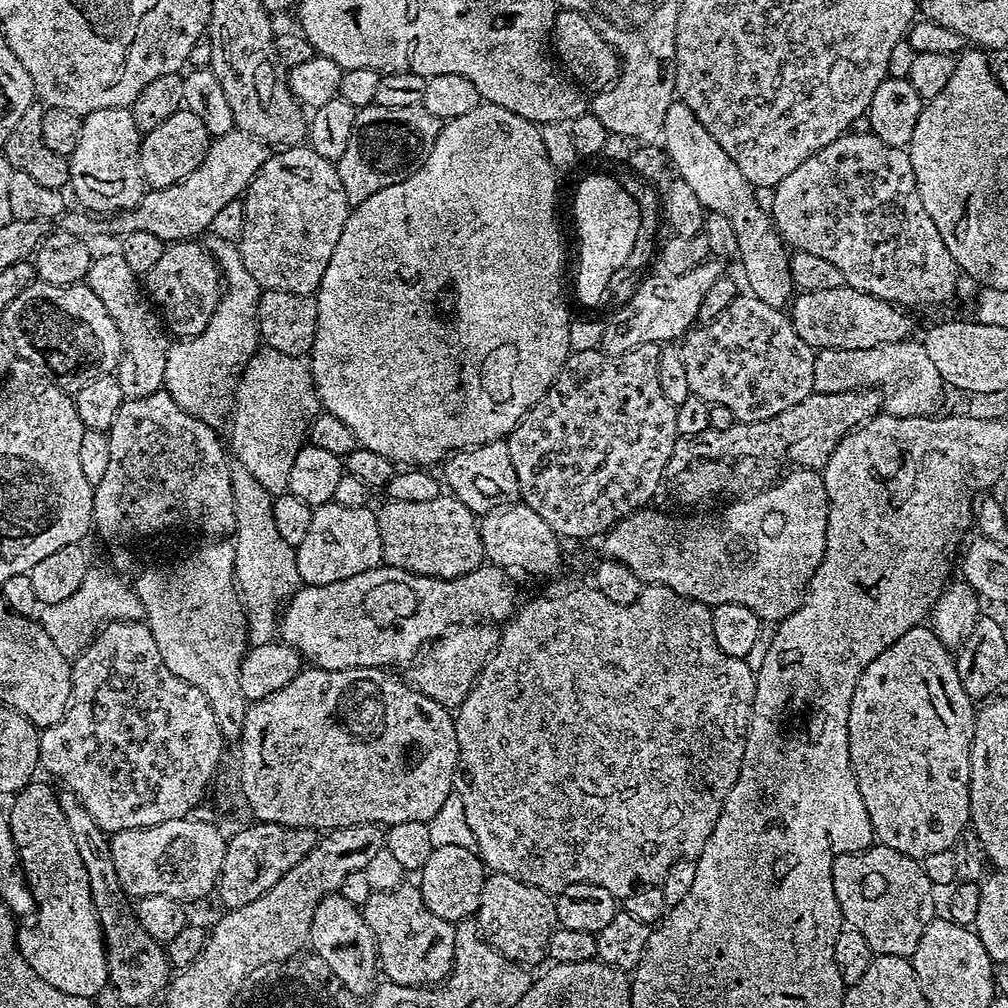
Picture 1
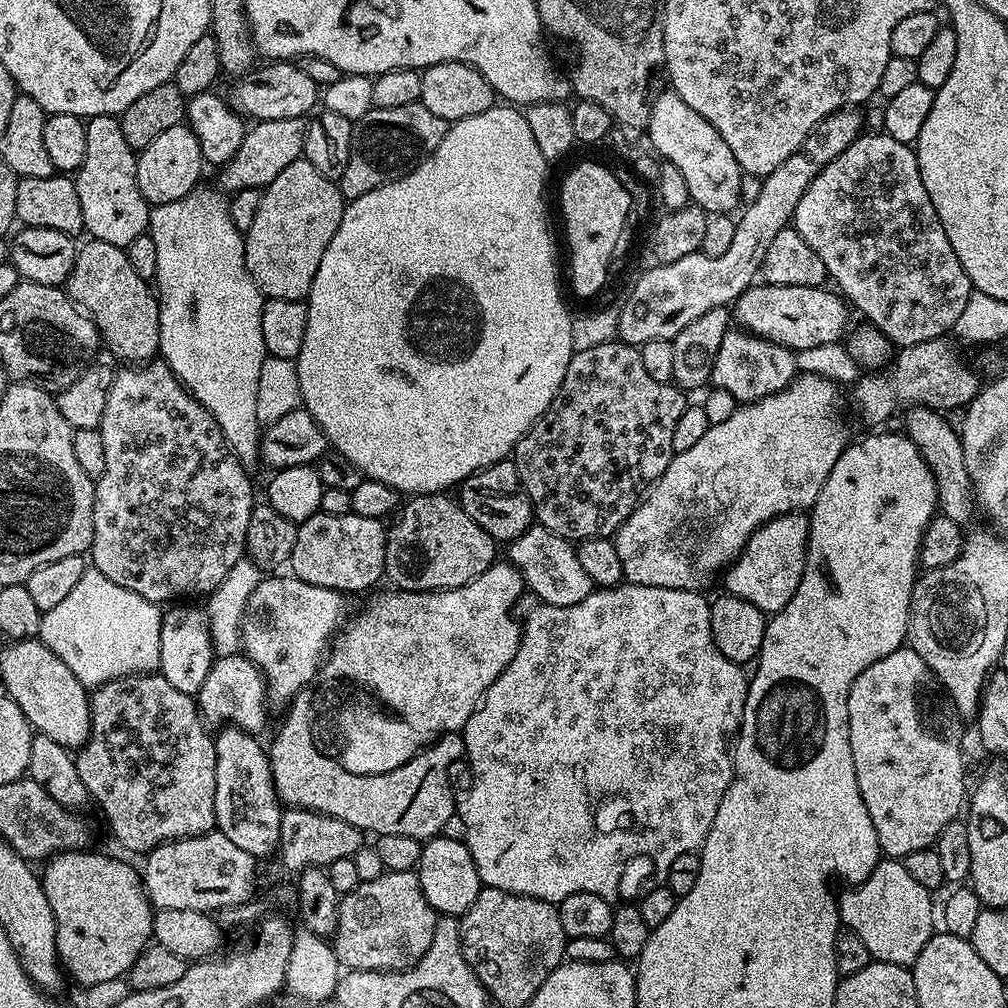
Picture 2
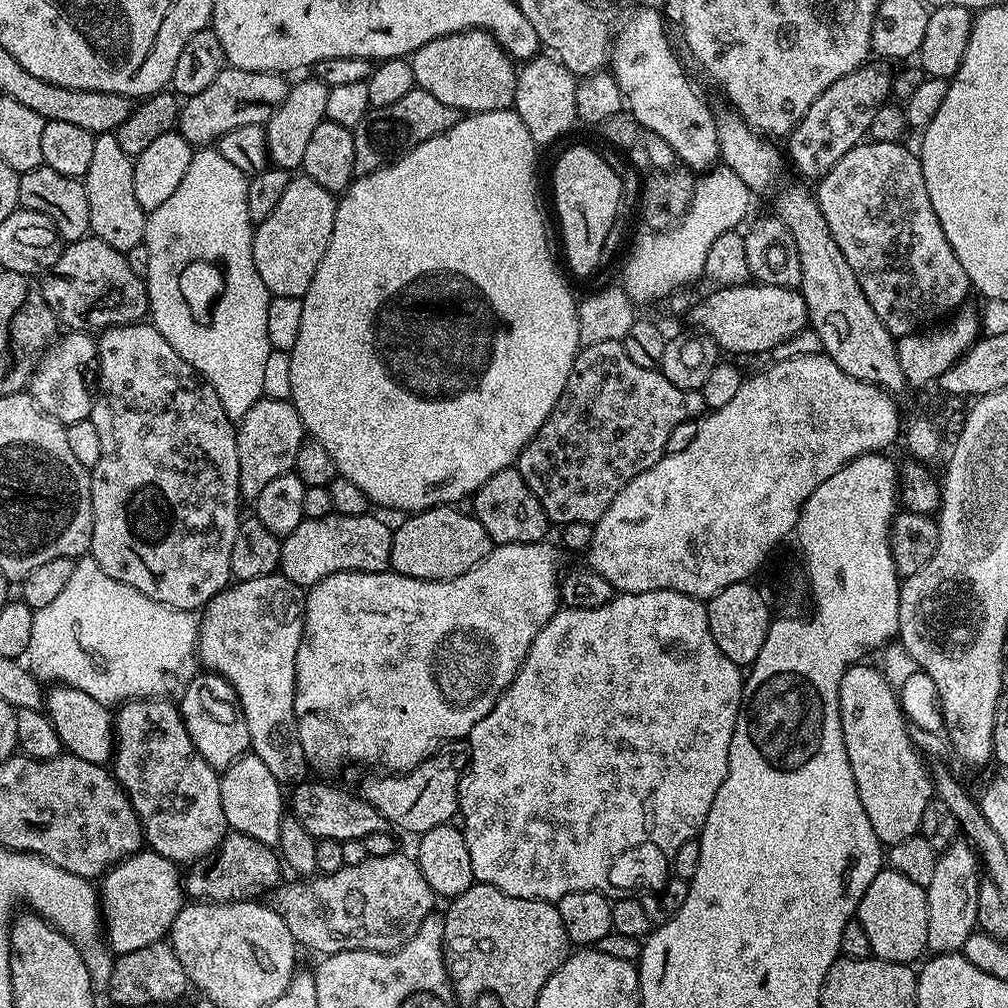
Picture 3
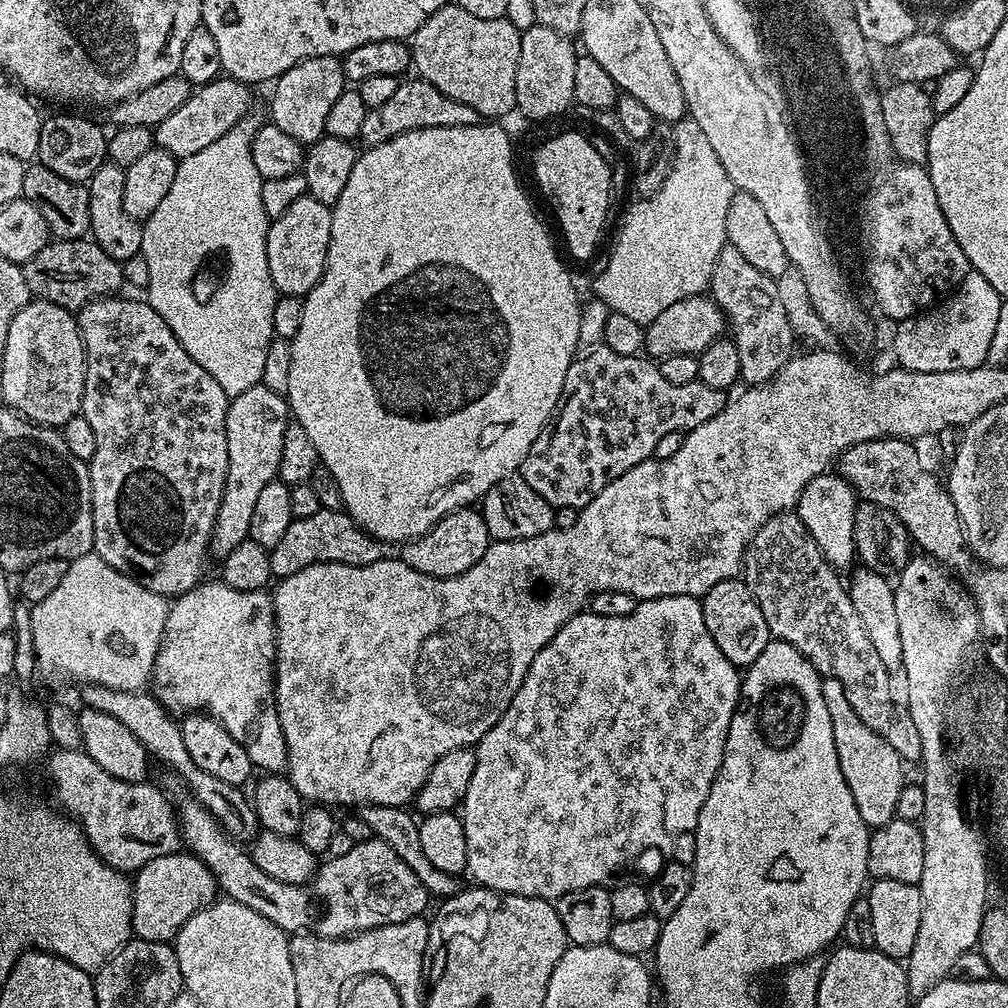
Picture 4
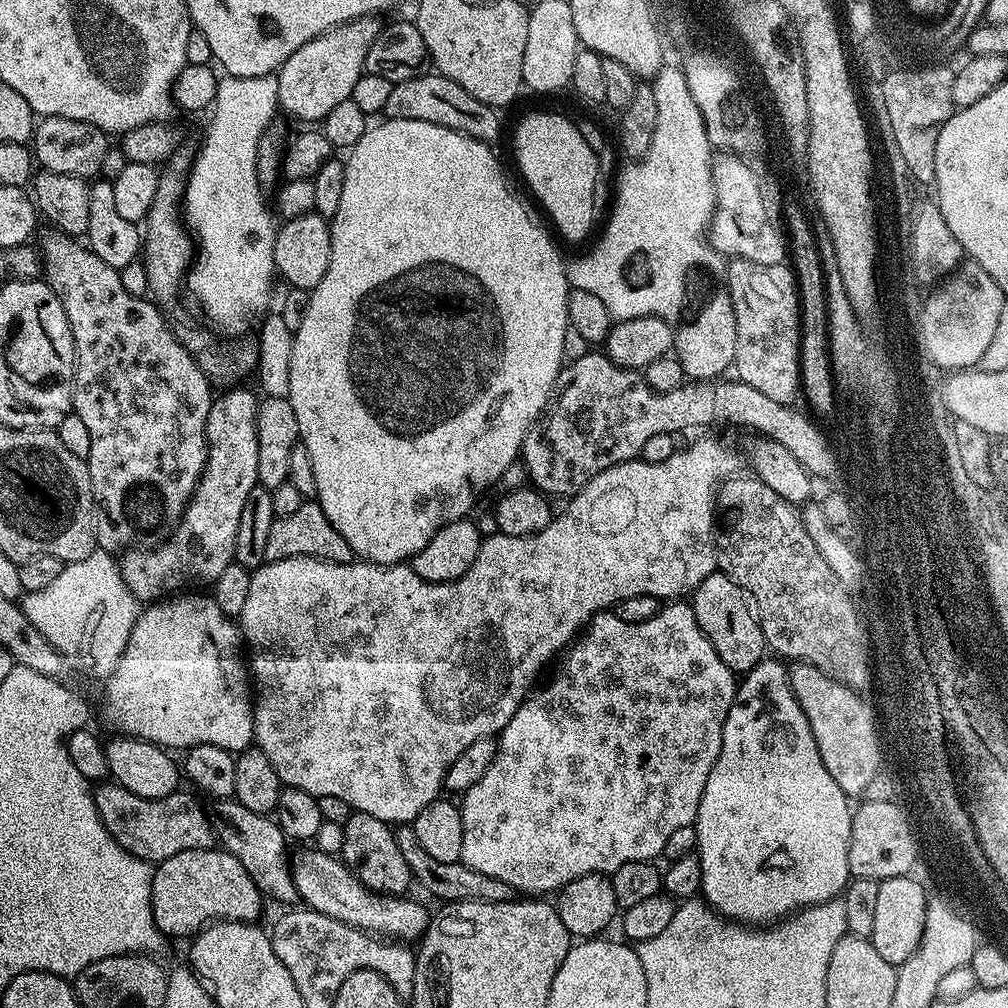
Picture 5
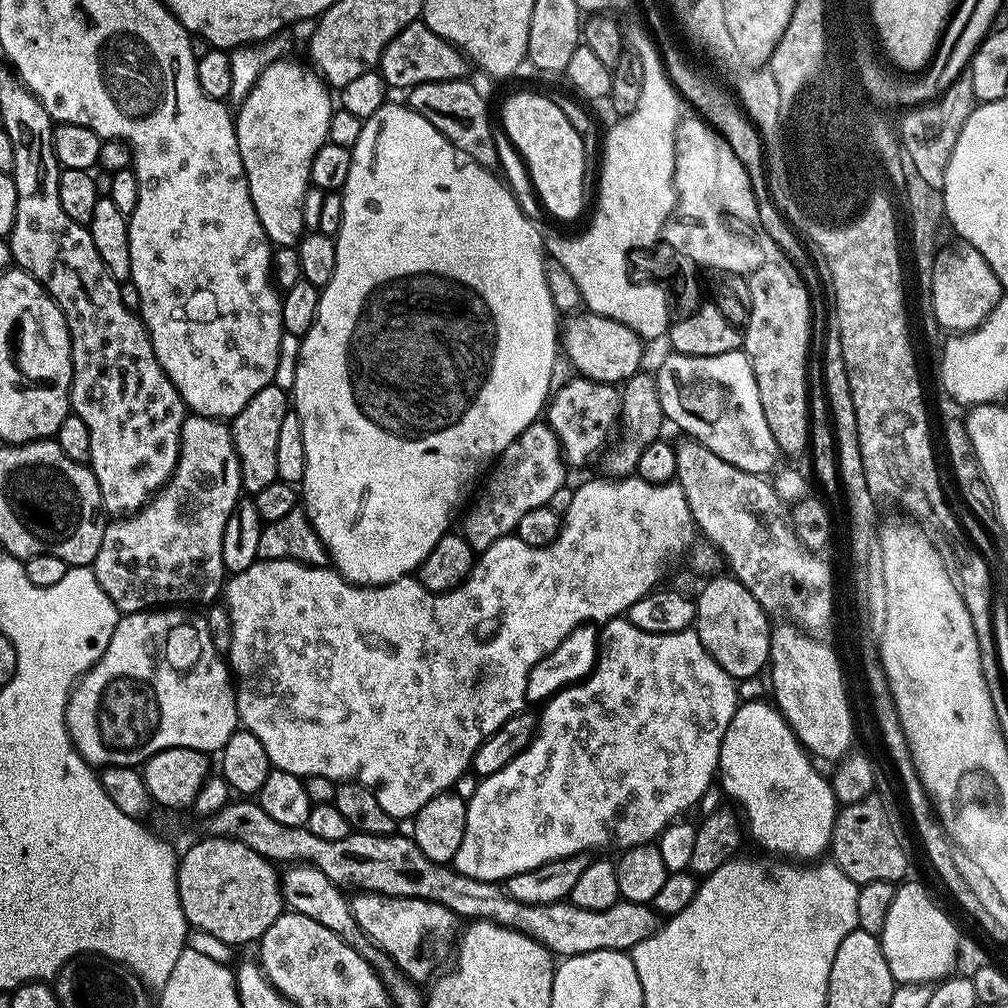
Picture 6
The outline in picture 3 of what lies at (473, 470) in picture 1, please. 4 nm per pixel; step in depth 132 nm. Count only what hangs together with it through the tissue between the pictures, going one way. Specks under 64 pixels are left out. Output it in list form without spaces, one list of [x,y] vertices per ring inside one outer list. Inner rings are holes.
[[[519,467],[498,470],[494,478],[486,478],[486,482],[471,497],[471,511],[478,522],[490,534],[493,545],[498,544],[539,544],[550,529],[550,521],[546,510],[542,510],[542,502],[526,486]]]

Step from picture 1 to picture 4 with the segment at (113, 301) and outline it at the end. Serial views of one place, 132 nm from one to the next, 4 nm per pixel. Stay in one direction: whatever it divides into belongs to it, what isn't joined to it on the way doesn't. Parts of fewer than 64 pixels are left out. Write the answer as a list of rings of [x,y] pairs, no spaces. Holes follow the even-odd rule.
[[[81,238],[78,240],[58,240],[53,239],[34,258],[30,258],[23,264],[26,286],[32,291],[33,297],[37,300],[54,302],[58,306],[69,310],[79,310],[84,308],[92,300],[111,297],[119,288],[125,287],[124,270],[119,260],[112,260],[102,246],[98,246],[91,238]]]

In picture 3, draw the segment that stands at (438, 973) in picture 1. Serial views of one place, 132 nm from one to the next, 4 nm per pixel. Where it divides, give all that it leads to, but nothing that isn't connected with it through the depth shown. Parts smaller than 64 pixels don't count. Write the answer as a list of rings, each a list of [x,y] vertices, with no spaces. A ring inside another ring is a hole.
[[[397,850],[386,857],[369,856],[357,865],[346,865],[334,874],[317,875],[315,878],[296,878],[293,884],[281,883],[275,889],[276,913],[290,926],[290,934],[297,945],[313,948],[319,954],[345,952],[346,950],[370,950],[371,952],[397,952],[422,926],[422,922],[437,907],[438,897],[422,878],[422,870],[411,855],[403,856]]]

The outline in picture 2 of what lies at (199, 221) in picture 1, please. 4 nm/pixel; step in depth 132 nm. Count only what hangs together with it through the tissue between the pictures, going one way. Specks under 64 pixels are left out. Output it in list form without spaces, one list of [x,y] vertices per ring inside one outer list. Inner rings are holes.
[[[278,118],[253,123],[244,133],[238,154],[234,154],[234,158],[219,169],[219,187],[228,194],[243,188],[267,188],[274,178],[278,178],[278,174],[282,174],[282,170],[286,170],[286,166],[290,166],[290,162],[303,157],[305,127],[305,121],[301,118]]]

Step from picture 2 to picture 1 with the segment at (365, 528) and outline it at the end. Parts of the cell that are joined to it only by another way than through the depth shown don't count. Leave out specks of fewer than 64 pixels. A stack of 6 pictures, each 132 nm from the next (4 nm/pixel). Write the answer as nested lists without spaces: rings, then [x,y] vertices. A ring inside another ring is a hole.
[[[335,502],[324,504],[312,513],[310,534],[295,545],[298,574],[305,585],[313,588],[330,586],[346,578],[381,567],[384,551],[376,512],[371,507],[350,510]]]

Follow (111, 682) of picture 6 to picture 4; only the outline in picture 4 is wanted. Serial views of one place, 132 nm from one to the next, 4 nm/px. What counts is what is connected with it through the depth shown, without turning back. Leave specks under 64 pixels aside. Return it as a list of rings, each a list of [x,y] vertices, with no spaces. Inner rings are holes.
[[[223,582],[208,583],[198,583],[186,594],[175,597],[171,601],[164,636],[160,639],[160,649],[156,655],[156,667],[152,669],[150,684],[154,689],[154,695],[173,714],[191,714],[201,711],[213,716],[227,730],[230,738],[234,738],[234,742],[238,742],[238,746],[242,746],[242,750],[250,754],[253,769],[264,774],[283,773],[288,767],[288,755],[286,754],[286,740],[282,734],[282,724],[278,722],[278,710],[276,709],[276,615],[272,609],[272,597],[264,590],[259,592],[234,590],[229,584]]]

